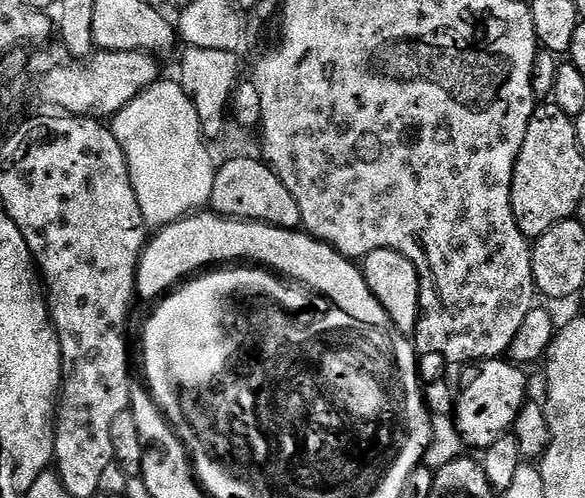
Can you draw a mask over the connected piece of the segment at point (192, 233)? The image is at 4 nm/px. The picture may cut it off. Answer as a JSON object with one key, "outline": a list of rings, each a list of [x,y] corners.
{"outline":[[[205,209],[200,213],[185,216],[177,223],[168,223],[166,227],[160,228],[157,235],[148,240],[145,244],[145,251],[137,266],[137,289],[136,294],[145,299],[157,301],[162,298],[170,289],[176,288],[182,281],[204,272],[215,265],[256,265],[258,268],[266,267],[277,275],[283,275],[297,285],[316,291],[324,298],[336,299],[337,305],[343,315],[351,317],[354,324],[362,323],[365,327],[386,327],[390,326],[389,314],[379,305],[379,301],[371,293],[371,289],[365,280],[360,266],[354,260],[341,255],[334,247],[319,241],[304,229],[291,227],[276,227],[270,223],[257,223],[254,219],[234,219],[228,215],[218,215],[212,210]]]}

